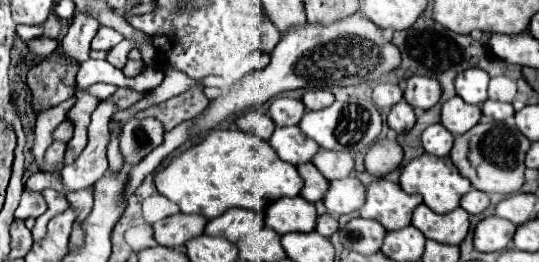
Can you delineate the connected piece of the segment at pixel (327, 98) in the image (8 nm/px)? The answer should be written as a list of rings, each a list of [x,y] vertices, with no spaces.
[[[310,89],[304,93],[302,97],[302,103],[306,105],[308,111],[318,111],[318,109],[326,109],[334,103],[335,97],[330,91],[324,91],[324,89]]]

